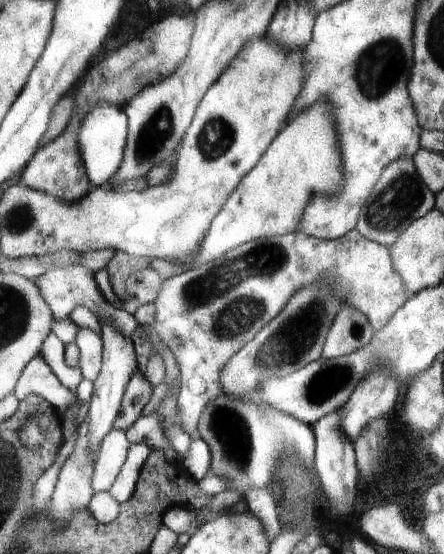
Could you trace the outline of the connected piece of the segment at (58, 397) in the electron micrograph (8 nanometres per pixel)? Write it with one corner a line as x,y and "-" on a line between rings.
40,355
32,359
17,386
17,395
25,401
31,394
45,396
56,408
64,413
74,404
74,391
71,391
53,372
47,359

